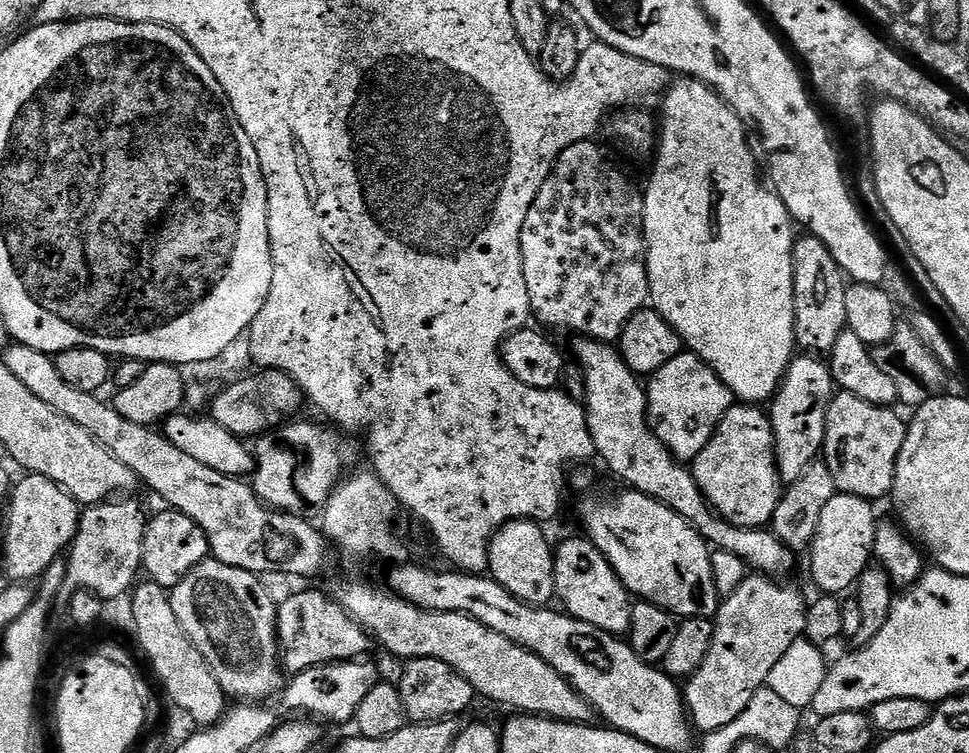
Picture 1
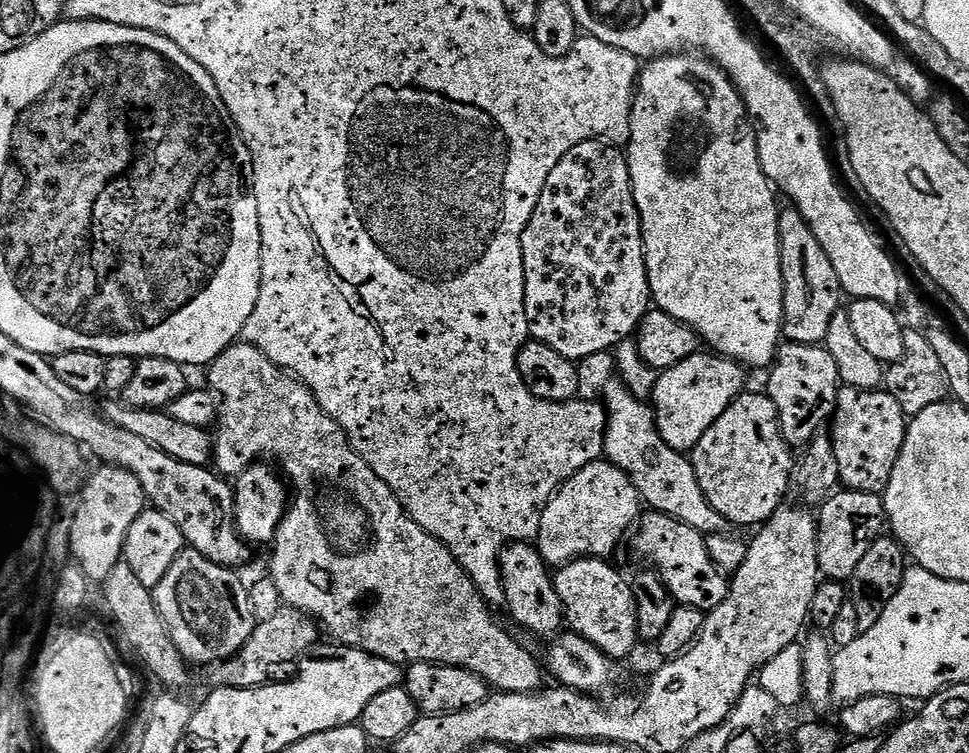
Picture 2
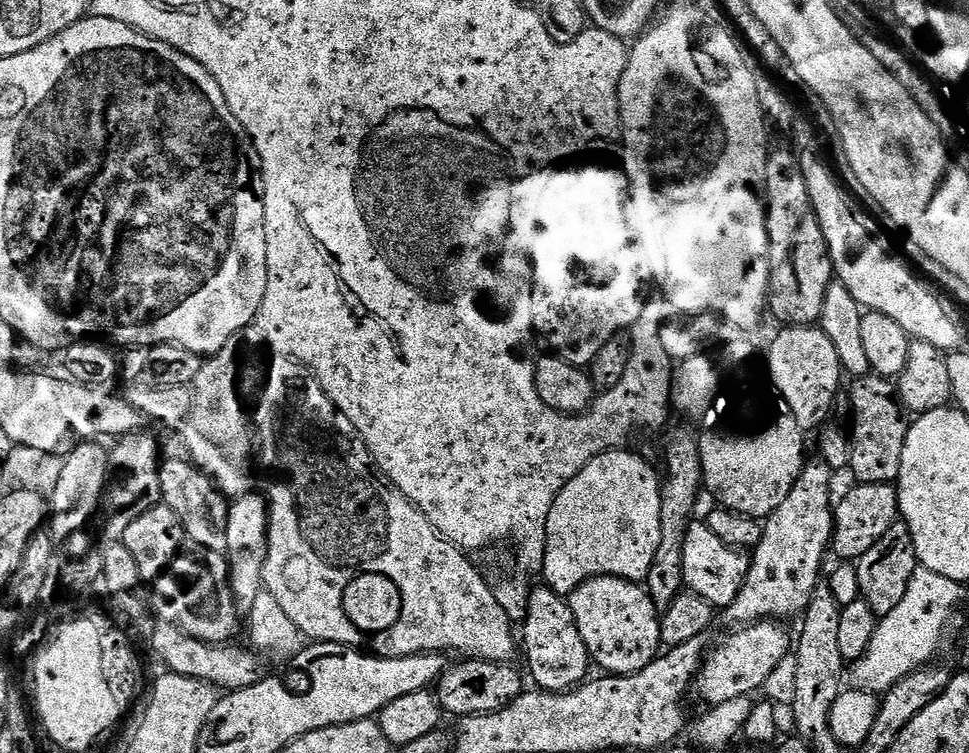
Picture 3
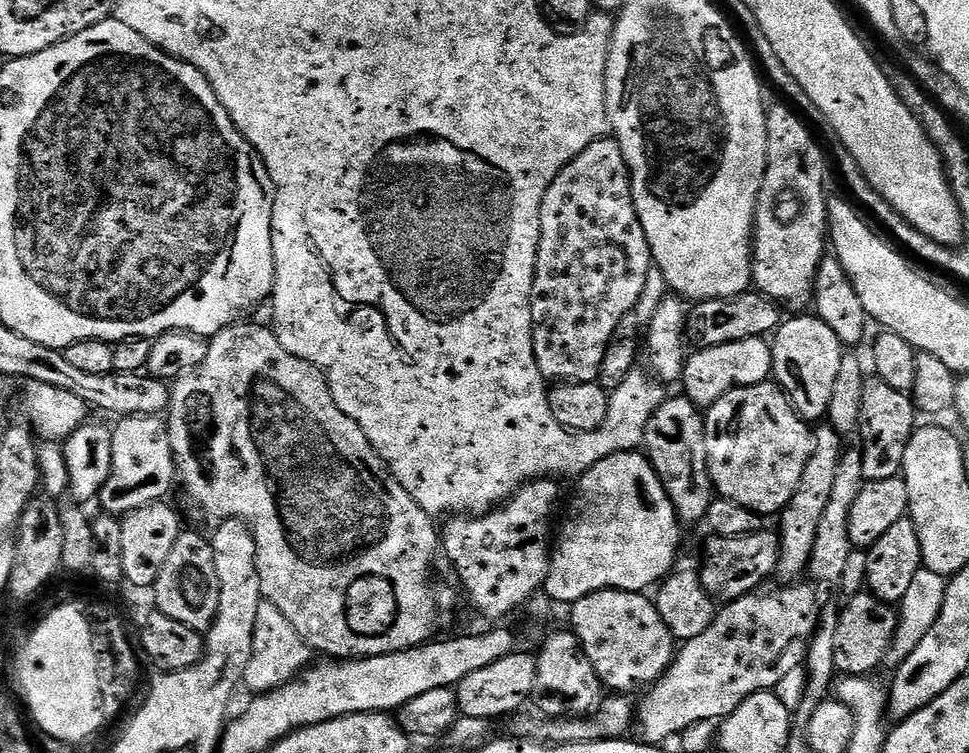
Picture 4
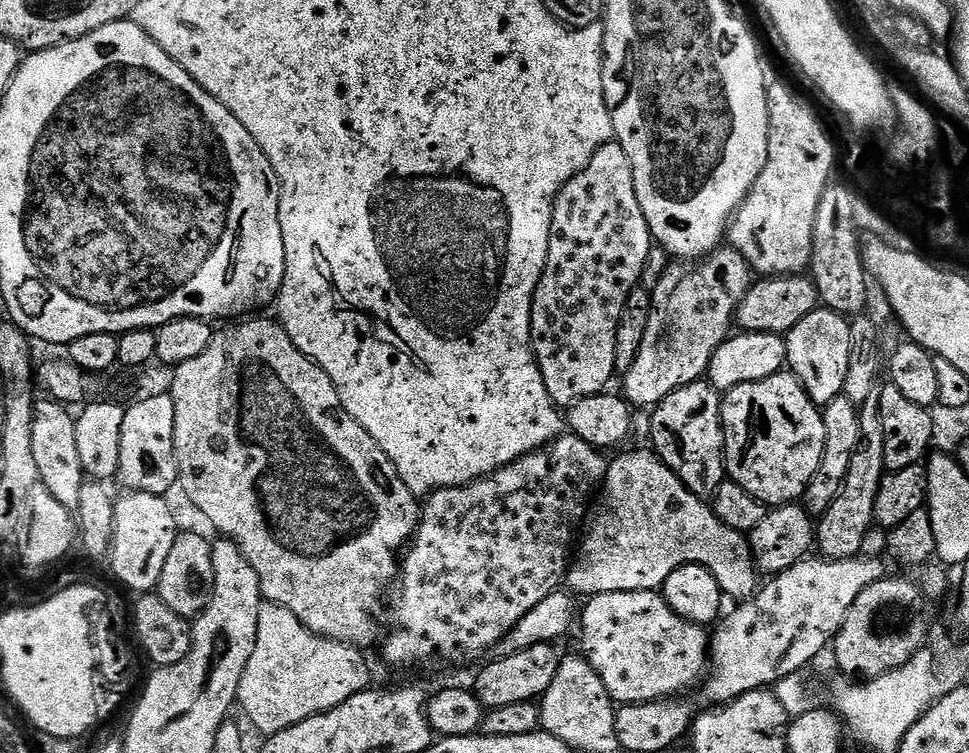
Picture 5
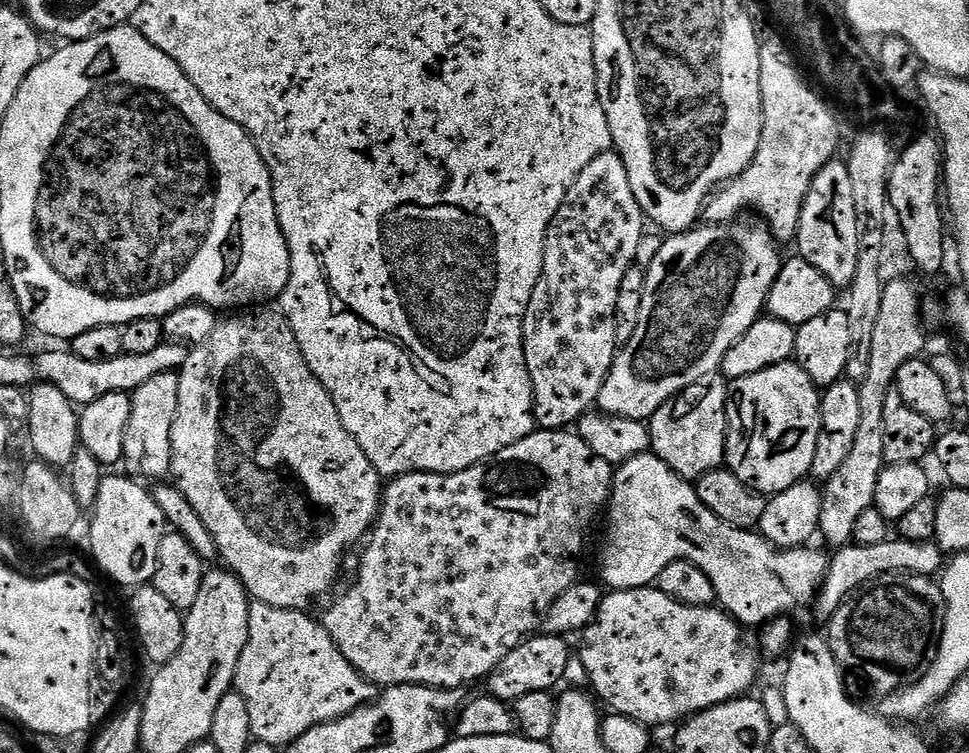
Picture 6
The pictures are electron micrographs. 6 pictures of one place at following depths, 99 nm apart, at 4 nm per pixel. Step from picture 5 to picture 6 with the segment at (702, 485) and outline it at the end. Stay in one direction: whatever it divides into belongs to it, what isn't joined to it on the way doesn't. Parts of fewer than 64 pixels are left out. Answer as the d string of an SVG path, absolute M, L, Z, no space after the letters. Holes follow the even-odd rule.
M720 378L699 380L696 384L686 386L653 414L647 421L648 439L651 451L672 472L695 482L707 472L725 463L724 447L728 437L728 384Z

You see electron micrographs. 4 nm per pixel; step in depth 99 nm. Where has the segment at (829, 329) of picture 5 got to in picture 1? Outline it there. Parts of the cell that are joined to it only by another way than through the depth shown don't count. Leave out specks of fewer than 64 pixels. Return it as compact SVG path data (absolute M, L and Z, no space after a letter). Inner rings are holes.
M816 354L797 355L793 359L792 365L785 370L780 389L776 391L776 395L770 401L770 419L774 434L774 447L776 448L776 469L779 470L781 481L785 485L798 482L798 478L802 478L802 470L806 470L806 466L817 463L824 446L826 414L833 395L837 391L837 386L832 381L831 367L825 361L823 364L820 360L823 359Z

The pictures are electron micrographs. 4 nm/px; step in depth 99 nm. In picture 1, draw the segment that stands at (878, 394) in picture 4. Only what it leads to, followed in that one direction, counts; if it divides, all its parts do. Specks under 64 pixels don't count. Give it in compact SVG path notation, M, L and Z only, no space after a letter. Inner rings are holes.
M837 391L826 414L826 434L822 462L830 466L837 493L845 492L863 500L879 502L894 486L898 454L906 442L908 424L896 413L895 407L874 406L854 394Z

